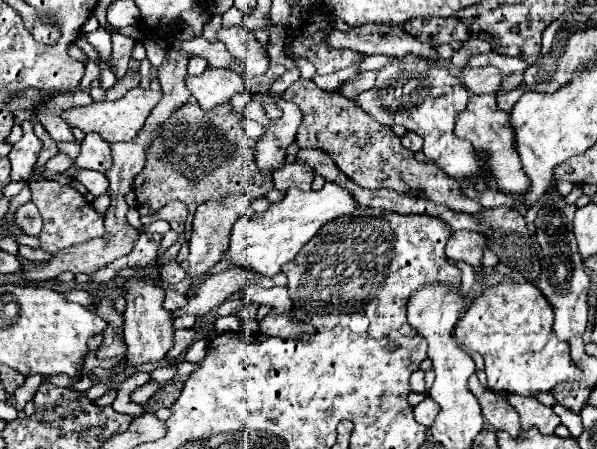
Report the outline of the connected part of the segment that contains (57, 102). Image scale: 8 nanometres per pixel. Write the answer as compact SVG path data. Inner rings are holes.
M86 91L58 93L52 97L52 101L48 101L48 105L40 105L40 109L36 109L36 119L44 125L44 129L50 133L50 137L56 143L76 141L76 137L72 135L72 129L62 119L62 113L72 105L88 105L88 103L92 103L92 97Z

